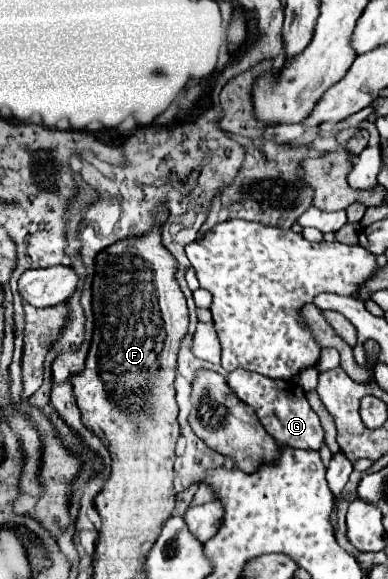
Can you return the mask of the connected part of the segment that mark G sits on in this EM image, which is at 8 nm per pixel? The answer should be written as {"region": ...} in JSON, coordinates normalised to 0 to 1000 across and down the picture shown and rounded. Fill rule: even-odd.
{"region":[[[637,637],[595,641],[585,651],[585,661],[626,696],[637,696],[642,703],[652,703],[662,710],[668,727],[678,731],[688,748],[709,755],[709,762],[719,769],[786,775],[786,779],[822,779],[827,769],[838,765],[838,744],[832,744],[812,710],[796,703],[786,679],[771,665],[755,665],[745,658],[693,655],[683,648],[647,644]]]}

